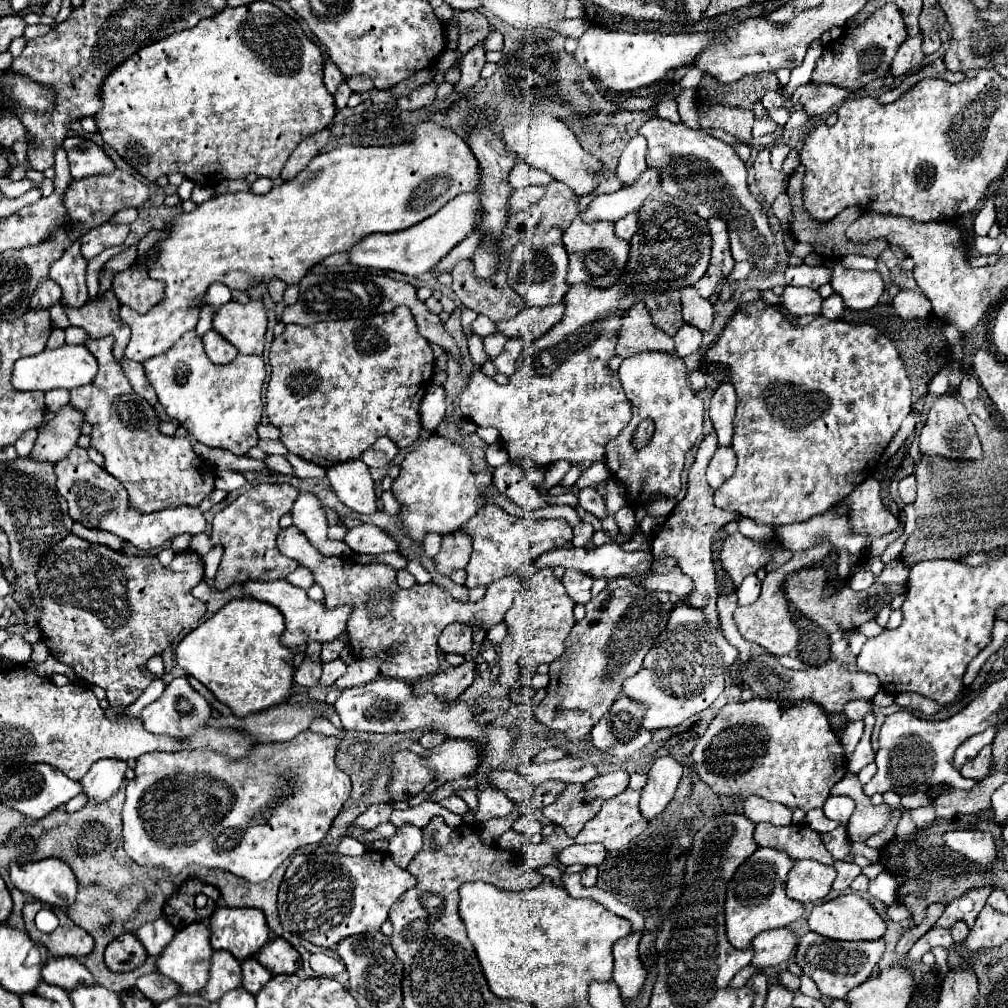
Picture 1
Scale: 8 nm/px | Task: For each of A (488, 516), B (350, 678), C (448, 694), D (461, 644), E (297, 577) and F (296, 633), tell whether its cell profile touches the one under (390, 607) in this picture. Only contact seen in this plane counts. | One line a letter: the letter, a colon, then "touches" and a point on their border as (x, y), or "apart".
A: touches (496, 581)
B: touches (374, 657)
C: touches (427, 676)
D: touches (447, 626)
E: touches (310, 572)
F: touches (339, 606)

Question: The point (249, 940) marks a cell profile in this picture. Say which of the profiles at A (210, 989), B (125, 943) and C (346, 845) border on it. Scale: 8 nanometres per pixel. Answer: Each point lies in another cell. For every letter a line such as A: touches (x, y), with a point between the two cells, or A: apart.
A: touches (230, 952)
B: apart
C: apart

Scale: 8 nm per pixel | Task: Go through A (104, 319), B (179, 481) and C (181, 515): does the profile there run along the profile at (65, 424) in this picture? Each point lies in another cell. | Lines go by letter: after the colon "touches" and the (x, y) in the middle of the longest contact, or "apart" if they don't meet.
A: apart
B: touches (78, 410)
C: touches (67, 456)

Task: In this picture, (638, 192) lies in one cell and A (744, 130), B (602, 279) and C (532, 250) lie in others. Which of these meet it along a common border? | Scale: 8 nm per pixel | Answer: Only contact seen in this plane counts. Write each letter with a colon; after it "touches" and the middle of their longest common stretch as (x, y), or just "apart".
A: apart
B: touches (596, 220)
C: apart

